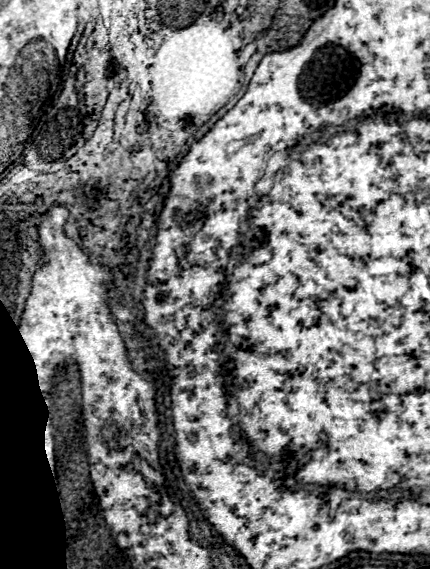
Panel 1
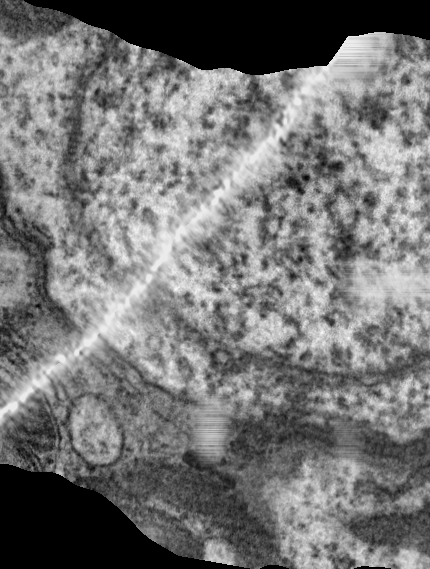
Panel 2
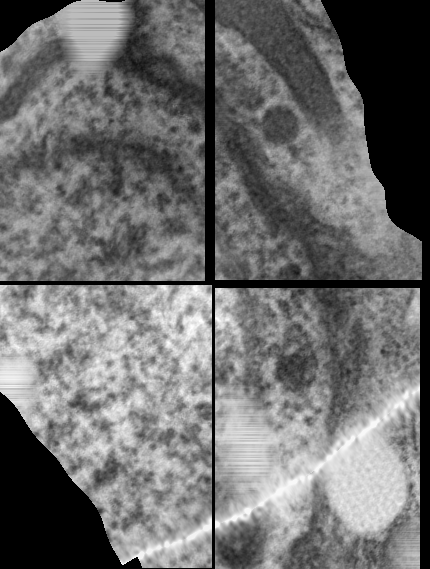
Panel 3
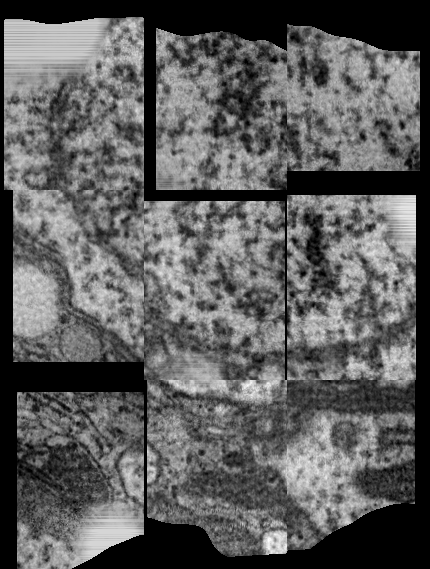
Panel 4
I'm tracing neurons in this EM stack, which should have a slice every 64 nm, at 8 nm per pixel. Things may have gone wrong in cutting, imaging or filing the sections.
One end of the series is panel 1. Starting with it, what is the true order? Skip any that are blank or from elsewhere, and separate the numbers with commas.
1, 3, 4, 2

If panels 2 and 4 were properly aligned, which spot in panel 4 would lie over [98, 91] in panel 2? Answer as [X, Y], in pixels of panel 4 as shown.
[64, 119]

